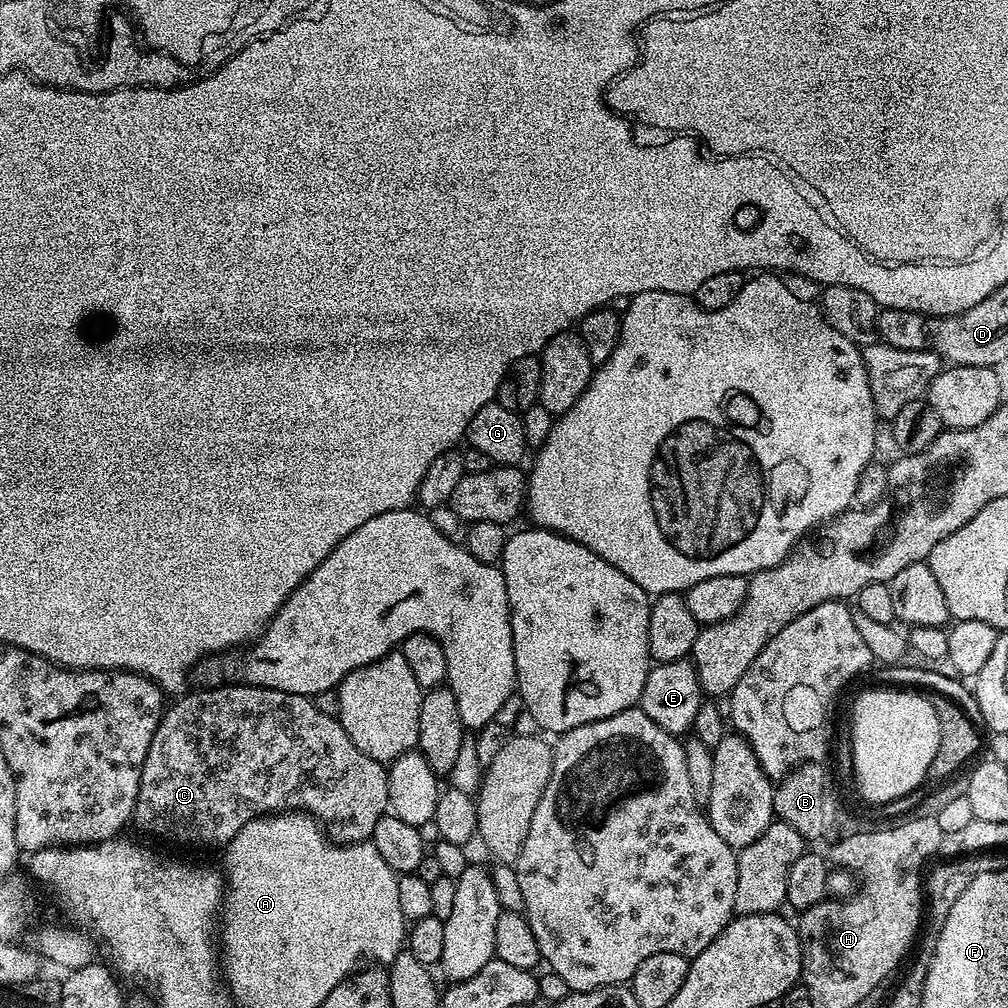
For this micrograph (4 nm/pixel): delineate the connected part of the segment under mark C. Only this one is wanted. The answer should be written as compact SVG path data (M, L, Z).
M228 682L228 683L225 683L225 684L224 684L224 685L223 685L223 686L204 686L204 687L201 687L201 688L200 688L200 689L199 689L199 690L200 690L200 691L201 691L201 692L195 692L195 690L189 690L189 691L187 691L187 692L185 692L185 693L184 693L184 695L183 695L183 696L181 696L181 697L179 697L179 698L176 698L176 699L173 699L173 700L172 700L172 701L171 701L171 703L169 703L169 704L168 704L168 705L167 705L167 707L165 707L165 710L164 710L164 714L163 714L163 716L161 716L161 717L160 717L160 725L159 725L159 726L157 726L157 728L156 728L156 729L155 729L155 730L154 730L154 738L153 738L153 739L152 739L152 741L151 741L151 742L150 742L150 750L149 750L149 751L148 751L148 753L147 753L147 754L146 754L146 762L145 762L145 763L144 763L144 765L143 765L143 766L142 766L142 778L141 778L141 779L140 779L140 785L139 785L139 786L138 786L138 798L137 798L137 799L136 799L136 809L134 809L134 811L132 811L132 820L133 820L133 821L134 821L134 824L137 824L137 826L138 826L138 827L140 827L140 828L141 828L141 830L142 830L142 831L144 831L144 832L145 832L145 834L146 834L146 835L148 835L148 836L161 836L161 838L162 838L162 839L164 839L164 840L173 840L173 842L174 842L174 843L176 843L176 844L189 844L189 846L190 846L190 847L192 847L192 848L216 848L216 847L218 847L218 848L217 848L217 849L219 849L219 848L220 848L220 847L221 847L221 846L227 846L227 844L229 844L229 842L230 842L230 841L231 841L231 840L232 840L232 839L233 839L233 838L234 838L234 837L236 837L236 835L237 835L237 834L238 834L238 830L242 830L242 826L246 826L246 822L250 822L250 821L251 821L251 820L255 820L255 819L256 819L256 817L257 817L257 816L267 816L267 815L269 815L269 814L279 814L279 813L282 813L282 812L294 812L294 811L298 811L298 812L307 812L307 813L308 813L308 815L310 815L310 816L312 816L312 817L314 817L314 819L316 819L316 820L317 820L317 822L318 822L318 823L319 823L319 825L320 825L320 827L321 827L321 828L323 828L323 829L324 829L324 831L325 831L325 833L326 833L326 835L327 835L327 837L328 837L328 839L329 839L329 840L331 840L331 841L333 841L333 842L335 842L335 843L338 843L338 844L359 844L359 843L361 843L361 842L368 842L368 841L371 841L371 839L372 839L372 835L373 835L373 834L374 834L374 826L378 826L378 818L382 818L382 817L383 817L383 816L384 816L384 815L385 815L385 814L386 814L386 813L387 813L387 812L388 812L388 811L389 811L389 804L388 804L388 768L387 768L387 767L385 767L385 765L384 765L384 764L383 764L383 763L381 763L381 761L378 761L378 760L375 760L375 759L374 759L374 758L370 758L370 757L369 757L369 756L367 756L367 755L366 755L366 754L362 754L362 750L358 750L358 746L354 746L354 742L350 742L350 734L346 734L346 730L345 730L345 729L344 729L344 728L343 728L343 727L342 727L342 725L340 725L340 722L339 722L339 719L337 719L337 717L336 717L336 716L335 716L335 715L333 715L333 713L332 713L332 716L331 716L331 714L330 714L330 713L328 713L328 712L323 712L323 710L322 710L322 709L320 709L320 708L319 708L319 706L318 706L318 705L316 705L316 704L315 704L315 702L314 702L314 701L315 701L315 699L312 699L312 698L309 698L309 697L307 697L307 696L299 696L299 695L298 695L298 694L290 694L290 693L289 693L289 692L283 692L283 691L282 691L282 690L274 690L274 689L273 689L273 688L259 688L259 687L258 687L258 686L254 686L254 685L253 685L253 684L245 684L245 683L243 683L243 682Z

